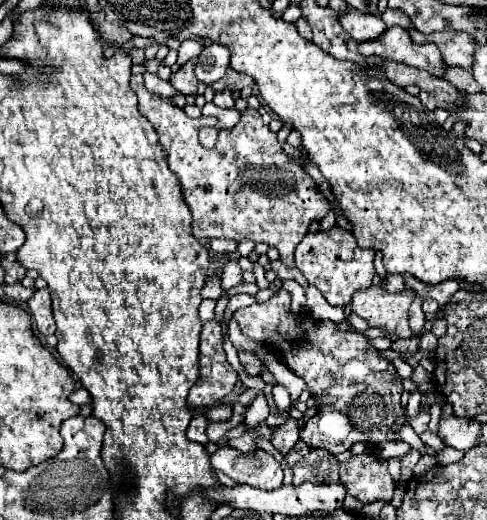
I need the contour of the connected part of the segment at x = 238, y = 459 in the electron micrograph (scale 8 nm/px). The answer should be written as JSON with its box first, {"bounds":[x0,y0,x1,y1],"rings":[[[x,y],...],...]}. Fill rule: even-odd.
{"bounds":[210,446,282,490],"rings":[[[222,446],[210,456],[210,464],[212,468],[226,472],[234,482],[240,484],[250,484],[264,490],[274,490],[282,486],[280,464],[260,450],[246,456],[234,448]]]}

